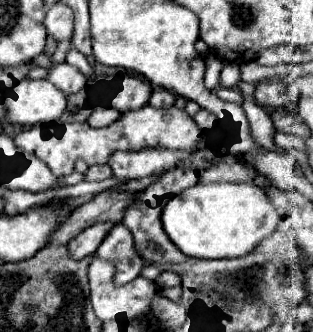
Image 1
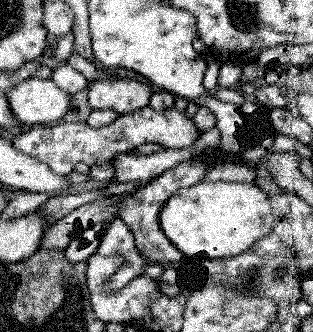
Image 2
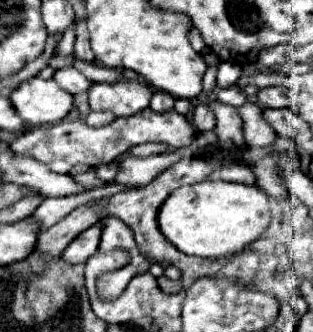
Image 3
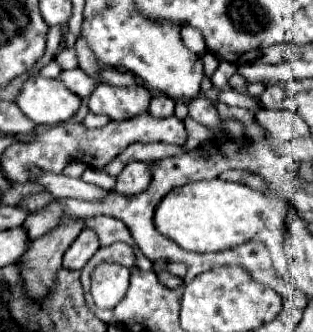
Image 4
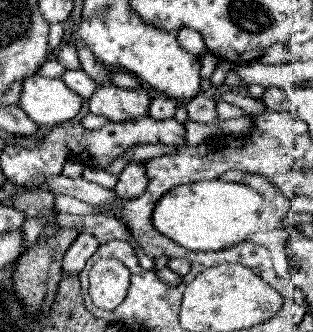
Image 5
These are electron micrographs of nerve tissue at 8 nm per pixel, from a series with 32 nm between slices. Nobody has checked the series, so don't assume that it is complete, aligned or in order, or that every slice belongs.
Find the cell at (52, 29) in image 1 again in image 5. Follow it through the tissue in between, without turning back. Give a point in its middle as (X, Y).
(56, 6)

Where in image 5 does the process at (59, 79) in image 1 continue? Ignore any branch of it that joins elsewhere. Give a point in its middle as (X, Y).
(79, 82)

